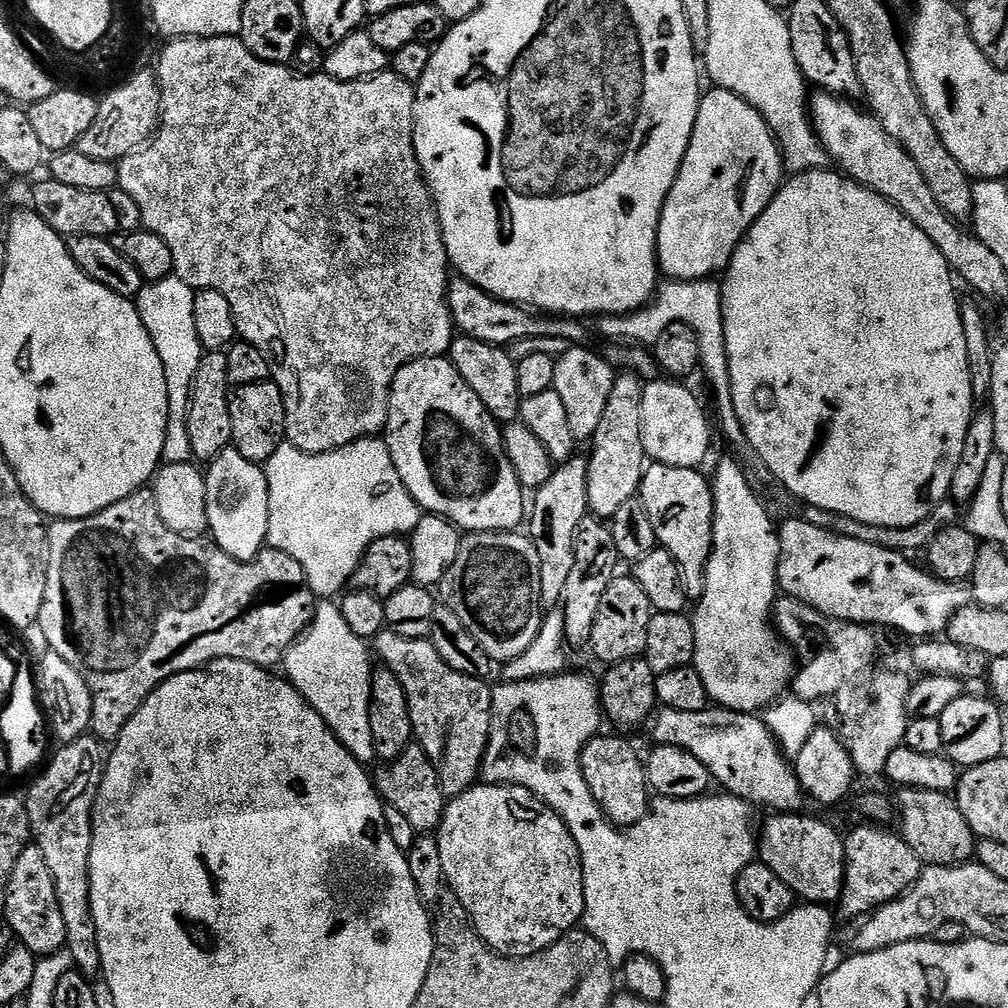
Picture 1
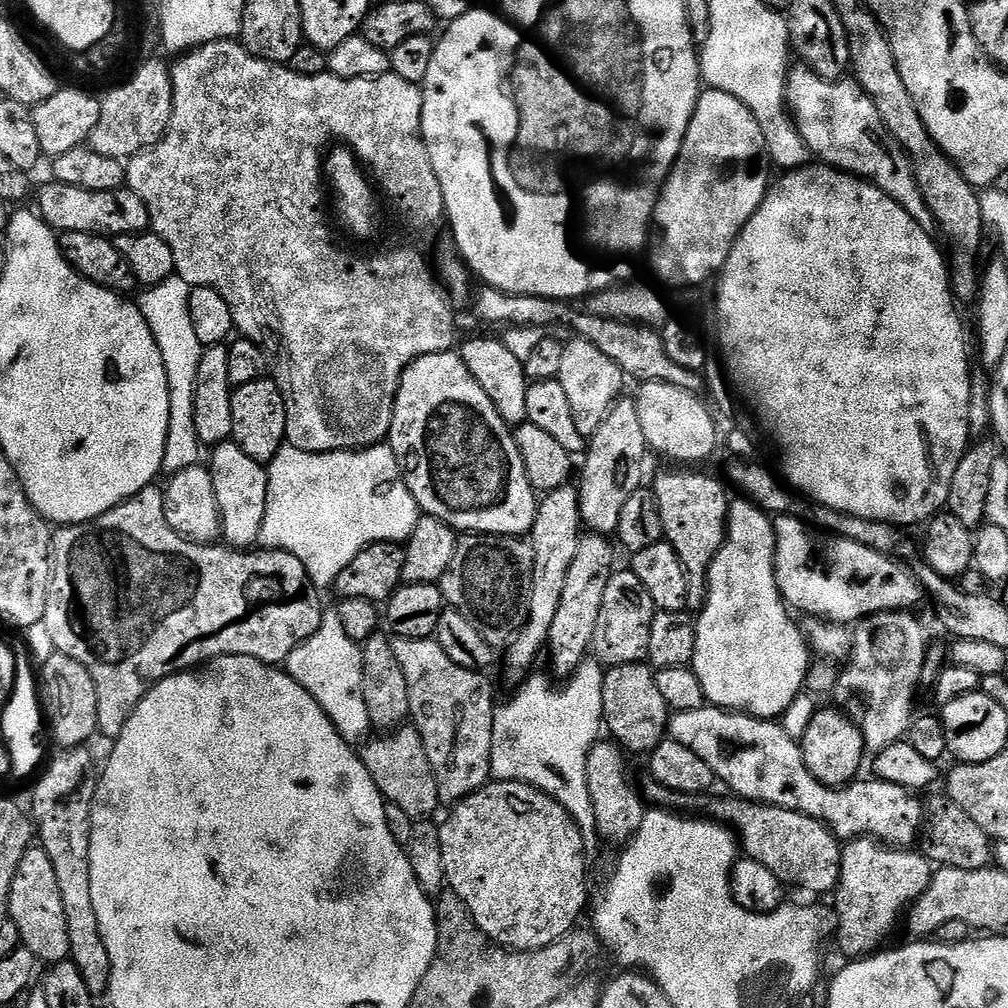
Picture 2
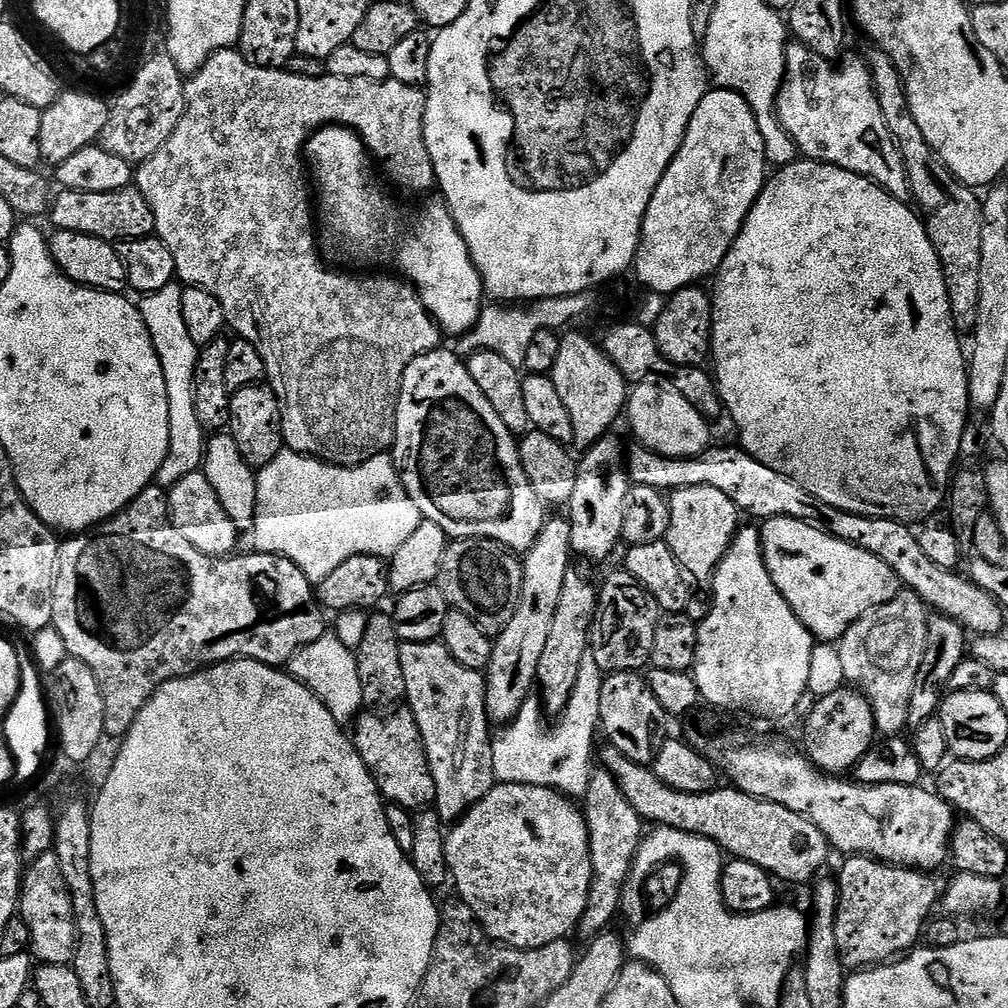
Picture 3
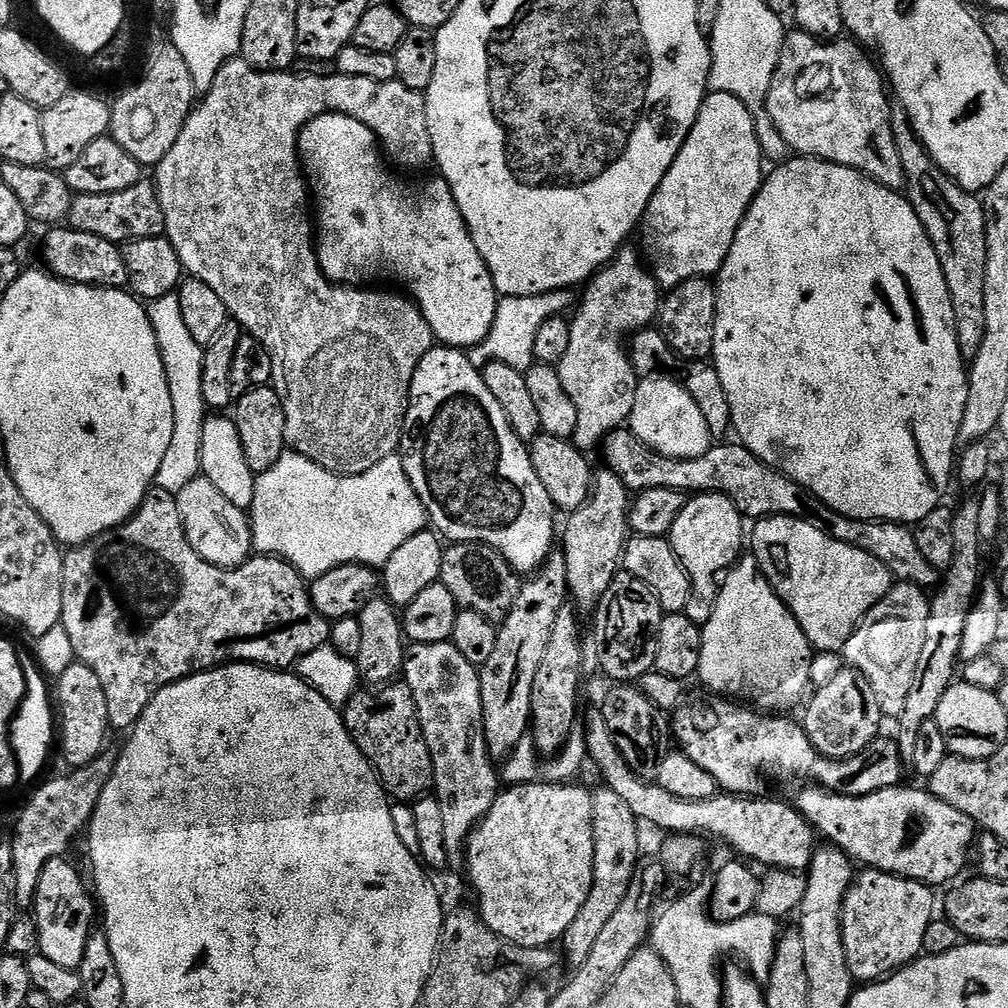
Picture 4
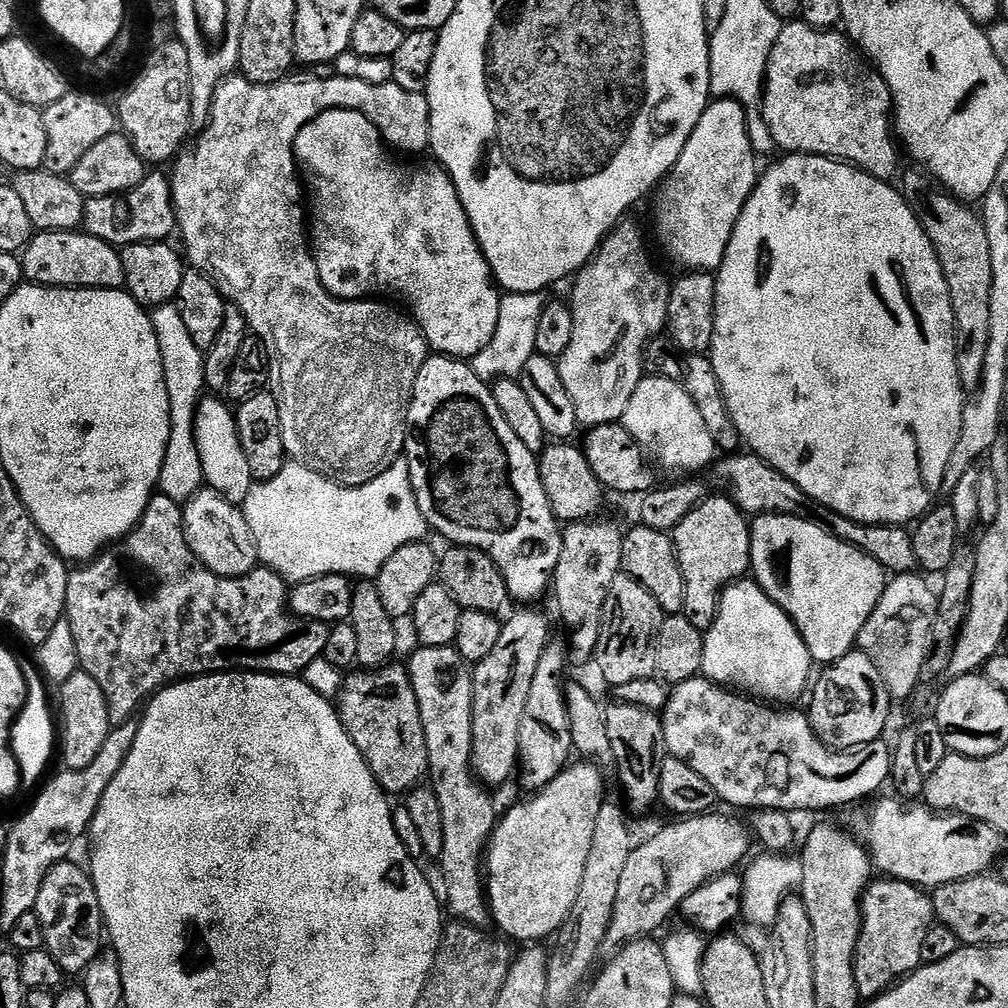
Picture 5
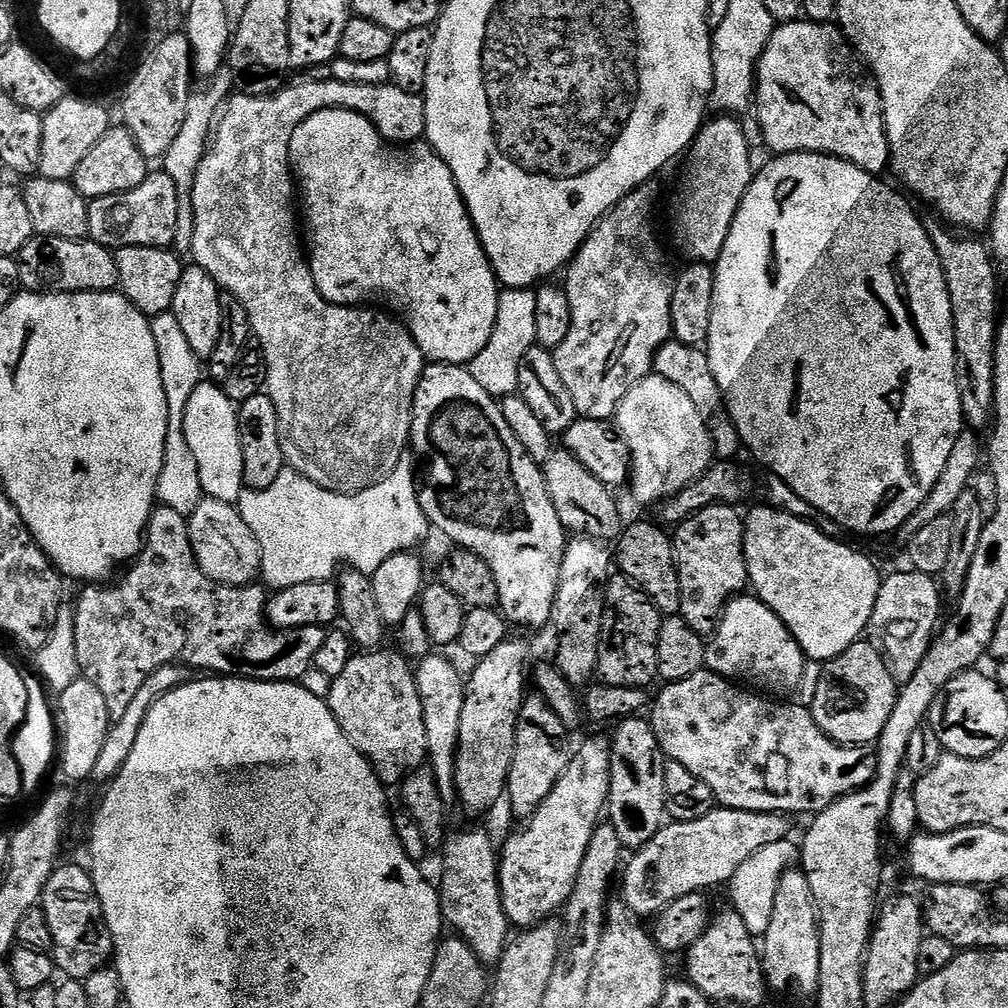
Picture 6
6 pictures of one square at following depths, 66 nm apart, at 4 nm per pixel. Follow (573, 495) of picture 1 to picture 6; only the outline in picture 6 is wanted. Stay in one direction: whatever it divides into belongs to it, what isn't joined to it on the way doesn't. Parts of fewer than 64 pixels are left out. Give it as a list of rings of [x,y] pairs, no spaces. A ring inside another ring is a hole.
[[[509,638],[502,642],[502,646],[498,646],[498,650],[490,650],[490,654],[483,657],[479,661],[480,664],[472,672],[472,677],[469,675],[466,680],[466,687],[464,689],[464,701],[462,702],[462,727],[458,732],[458,754],[456,755],[456,795],[459,803],[464,803],[466,807],[472,812],[488,812],[495,806],[499,800],[505,799],[508,791],[508,775],[510,774],[510,762],[514,758],[514,738],[516,737],[516,727],[518,726],[518,714],[524,705],[524,697],[526,689],[524,689],[524,679],[529,679],[530,664],[528,668],[528,648],[520,640]]]

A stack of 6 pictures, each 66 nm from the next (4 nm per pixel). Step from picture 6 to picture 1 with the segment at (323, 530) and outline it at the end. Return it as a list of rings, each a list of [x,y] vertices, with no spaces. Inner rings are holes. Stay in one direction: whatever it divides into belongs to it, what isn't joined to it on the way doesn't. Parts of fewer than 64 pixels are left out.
[[[380,438],[359,440],[332,452],[303,452],[290,443],[274,450],[264,468],[270,490],[268,548],[290,554],[302,566],[308,585],[318,598],[336,598],[349,587],[364,551],[383,536],[404,536],[418,526],[422,509],[406,490],[387,443]]]

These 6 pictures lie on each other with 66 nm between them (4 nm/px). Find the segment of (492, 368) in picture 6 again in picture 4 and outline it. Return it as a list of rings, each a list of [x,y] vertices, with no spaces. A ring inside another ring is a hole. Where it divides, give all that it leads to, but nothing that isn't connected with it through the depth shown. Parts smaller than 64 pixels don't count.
[[[561,290],[537,296],[505,296],[497,299],[494,326],[488,337],[471,349],[472,363],[483,366],[490,362],[506,362],[506,366],[514,366],[514,370],[527,372],[534,363],[534,337],[538,335],[542,322],[551,316],[567,313],[567,308],[569,311],[574,304],[572,295],[571,291]]]

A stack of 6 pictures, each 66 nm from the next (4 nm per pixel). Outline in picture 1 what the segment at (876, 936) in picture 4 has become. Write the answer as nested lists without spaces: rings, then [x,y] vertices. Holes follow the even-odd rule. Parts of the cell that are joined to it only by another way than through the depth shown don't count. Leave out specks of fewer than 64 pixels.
[[[864,822],[861,828],[844,836],[844,892],[838,901],[838,912],[846,919],[855,916],[867,917],[884,904],[903,896],[908,889],[918,882],[925,864],[920,861],[918,854],[910,850],[899,831],[887,832],[887,827],[877,826],[872,822]]]

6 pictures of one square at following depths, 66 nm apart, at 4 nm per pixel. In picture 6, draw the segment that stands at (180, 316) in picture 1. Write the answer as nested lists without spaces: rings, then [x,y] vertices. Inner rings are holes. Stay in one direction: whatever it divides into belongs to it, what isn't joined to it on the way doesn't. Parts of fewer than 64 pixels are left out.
[[[163,312],[151,317],[154,346],[158,346],[158,362],[162,366],[162,386],[166,390],[168,403],[168,425],[166,426],[166,454],[162,458],[162,474],[158,474],[156,494],[159,503],[170,510],[178,510],[186,518],[191,516],[200,501],[205,499],[202,490],[202,478],[198,478],[198,462],[186,442],[184,419],[186,418],[186,402],[190,402],[190,394],[202,382],[202,361],[194,354],[186,333],[174,318],[172,312]]]

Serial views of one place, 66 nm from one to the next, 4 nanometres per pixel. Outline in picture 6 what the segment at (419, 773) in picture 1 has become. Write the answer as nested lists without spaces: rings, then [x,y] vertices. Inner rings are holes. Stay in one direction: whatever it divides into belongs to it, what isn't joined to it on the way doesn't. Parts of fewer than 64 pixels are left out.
[[[364,650],[359,654],[353,654],[350,658],[350,663],[346,665],[346,670],[342,670],[342,674],[332,677],[332,685],[326,697],[328,709],[334,714],[334,718],[338,722],[338,726],[348,735],[348,740],[353,746],[364,755],[369,764],[372,765],[372,770],[376,777],[379,778],[381,784],[385,786],[399,786],[404,783],[404,779],[409,774],[415,772],[417,768],[425,767],[428,758],[428,747],[426,746],[426,718],[422,714],[422,698],[418,698],[418,686],[416,685],[416,673],[413,665],[407,656],[399,651],[384,652],[385,650]]]

